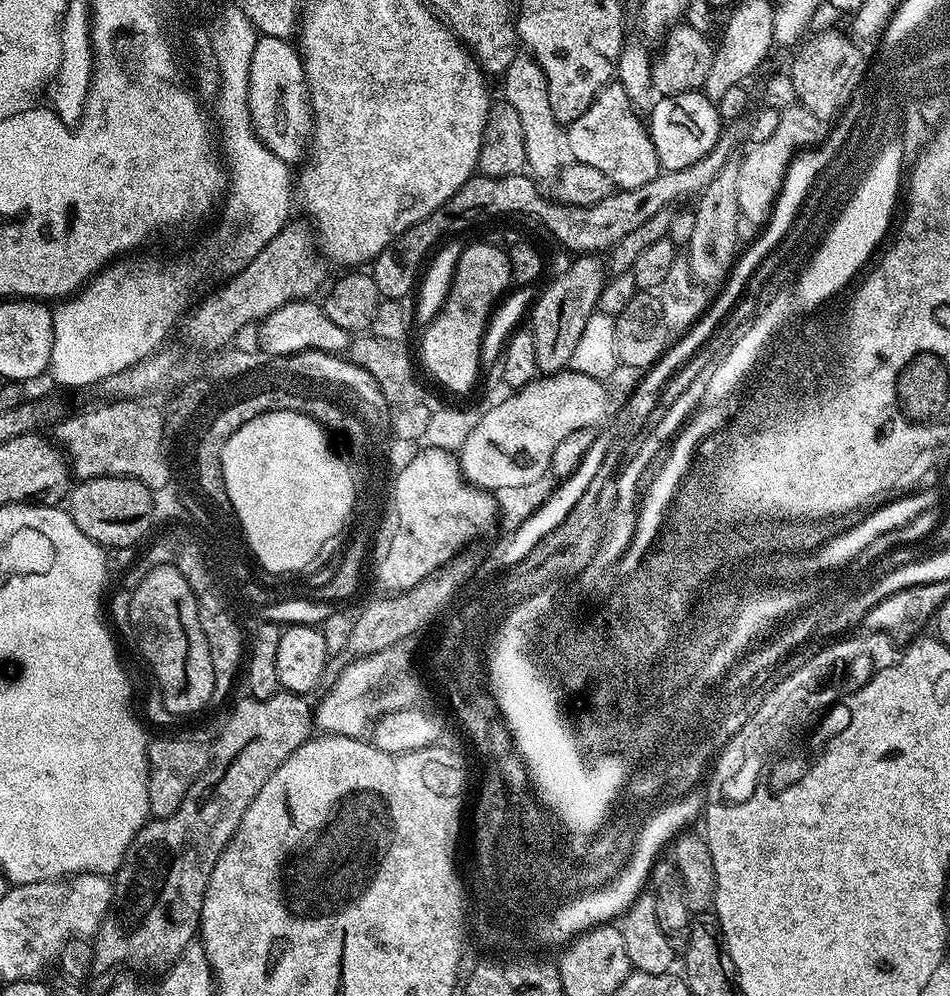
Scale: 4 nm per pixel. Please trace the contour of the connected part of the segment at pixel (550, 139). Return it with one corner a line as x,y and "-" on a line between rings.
518,54
514,62
510,62
510,66
502,73
502,80
503,99
510,106
514,106
518,119
522,122
522,142
528,159
527,171
537,181
551,181
560,173
562,167
562,126
554,118
554,110
550,110
550,90
546,76
531,55

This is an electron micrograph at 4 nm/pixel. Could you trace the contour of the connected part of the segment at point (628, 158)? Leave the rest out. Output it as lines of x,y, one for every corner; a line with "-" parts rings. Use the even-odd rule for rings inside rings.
613,82
603,88
596,96
594,103
588,107
586,114
566,128
566,152
577,164
594,166
602,170
606,178
617,189
646,186
662,169
660,159
654,150
652,133
642,121
641,113
633,108
626,90
619,82

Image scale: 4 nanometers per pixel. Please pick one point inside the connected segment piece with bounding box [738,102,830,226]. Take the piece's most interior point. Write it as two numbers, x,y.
761,171

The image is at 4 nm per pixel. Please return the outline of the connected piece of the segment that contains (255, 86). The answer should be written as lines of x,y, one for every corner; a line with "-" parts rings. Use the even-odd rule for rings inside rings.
273,36
259,37
250,63
249,106
252,128
258,139
282,158
282,162
299,165
305,159
313,127
308,79
304,76
304,62
295,43

